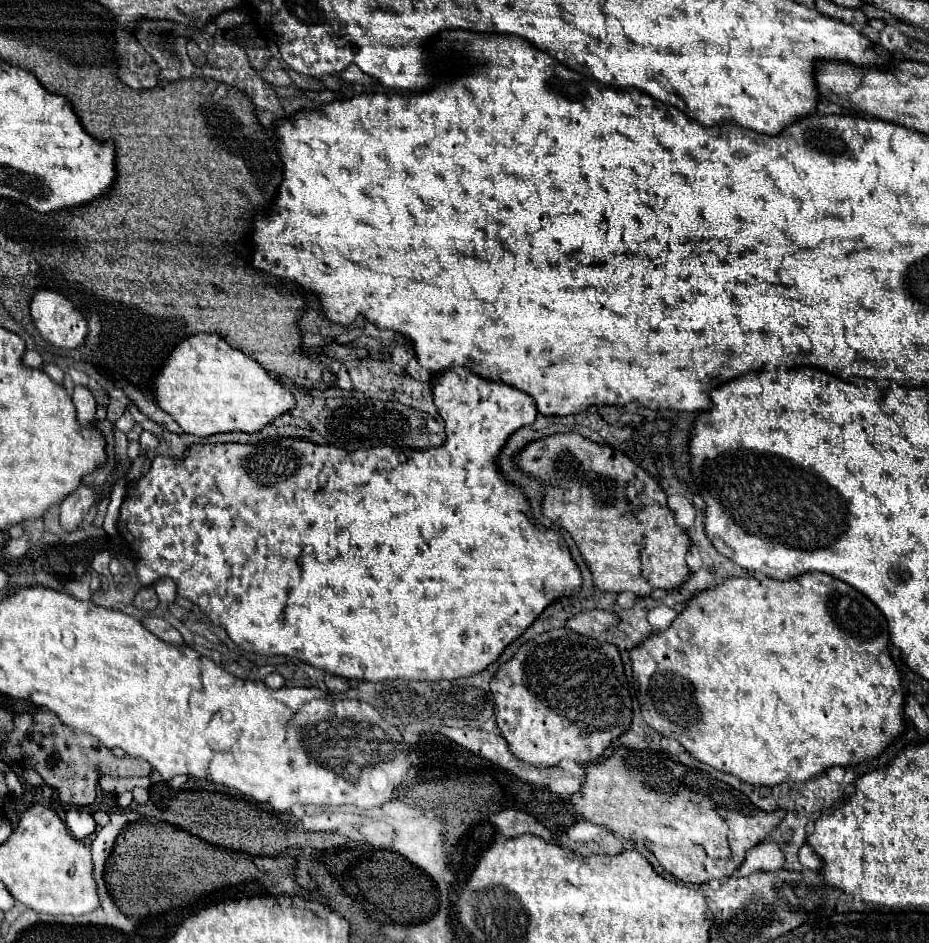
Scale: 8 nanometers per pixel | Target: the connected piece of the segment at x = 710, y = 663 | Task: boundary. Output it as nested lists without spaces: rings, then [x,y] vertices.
[[[808,572],[808,574],[802,574],[798,576],[796,580],[786,580],[786,582],[780,582],[780,580],[774,580],[774,578],[728,578],[724,580],[724,584],[716,586],[716,590],[704,590],[700,592],[700,596],[692,598],[690,602],[686,602],[686,608],[674,618],[672,626],[660,634],[652,634],[644,644],[636,646],[632,652],[630,652],[630,658],[632,658],[632,670],[634,670],[634,676],[638,678],[638,684],[640,684],[640,696],[642,696],[642,718],[644,722],[654,728],[656,732],[664,734],[664,736],[674,736],[686,752],[690,752],[694,758],[698,758],[700,762],[720,770],[720,772],[726,772],[726,774],[732,774],[752,786],[776,786],[776,784],[782,784],[782,782],[806,782],[810,778],[816,778],[820,774],[824,774],[828,768],[832,766],[848,766],[848,764],[860,764],[860,762],[870,762],[874,758],[878,758],[900,734],[906,732],[906,716],[904,716],[904,688],[902,688],[902,678],[900,678],[900,672],[896,668],[896,662],[892,660],[890,656],[890,636],[888,636],[888,624],[886,624],[886,618],[884,614],[862,594],[858,592],[856,588],[852,588],[850,584],[838,580],[838,578],[832,578],[828,574],[822,574],[822,572]]]

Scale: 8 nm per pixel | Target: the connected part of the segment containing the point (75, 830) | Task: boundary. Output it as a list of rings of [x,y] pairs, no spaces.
[[[68,808],[64,822],[76,840],[82,840],[96,830],[96,822],[94,822],[92,814],[86,810],[80,810],[80,808]]]

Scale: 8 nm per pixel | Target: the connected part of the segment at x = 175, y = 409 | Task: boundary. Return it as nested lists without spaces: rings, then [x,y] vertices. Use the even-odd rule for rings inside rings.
[[[196,334],[176,346],[176,352],[164,362],[164,372],[156,376],[156,404],[168,412],[186,434],[206,438],[222,432],[260,432],[274,418],[290,412],[296,406],[296,400],[294,394],[276,378],[270,378],[256,360],[232,348],[218,334]]]

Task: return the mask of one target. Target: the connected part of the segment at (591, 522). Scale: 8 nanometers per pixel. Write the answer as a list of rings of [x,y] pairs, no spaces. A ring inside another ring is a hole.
[[[570,432],[530,442],[516,460],[526,474],[542,478],[542,512],[558,520],[558,524],[570,532],[582,558],[590,566],[596,588],[610,592],[630,590],[636,596],[650,596],[658,588],[672,590],[688,580],[690,570],[686,566],[686,554],[692,546],[688,540],[690,536],[686,528],[676,524],[662,486],[630,458],[610,446],[600,446]],[[638,476],[644,476],[644,506],[638,508],[636,516],[626,496],[626,486]],[[658,488],[660,502],[656,494],[652,494]]]

